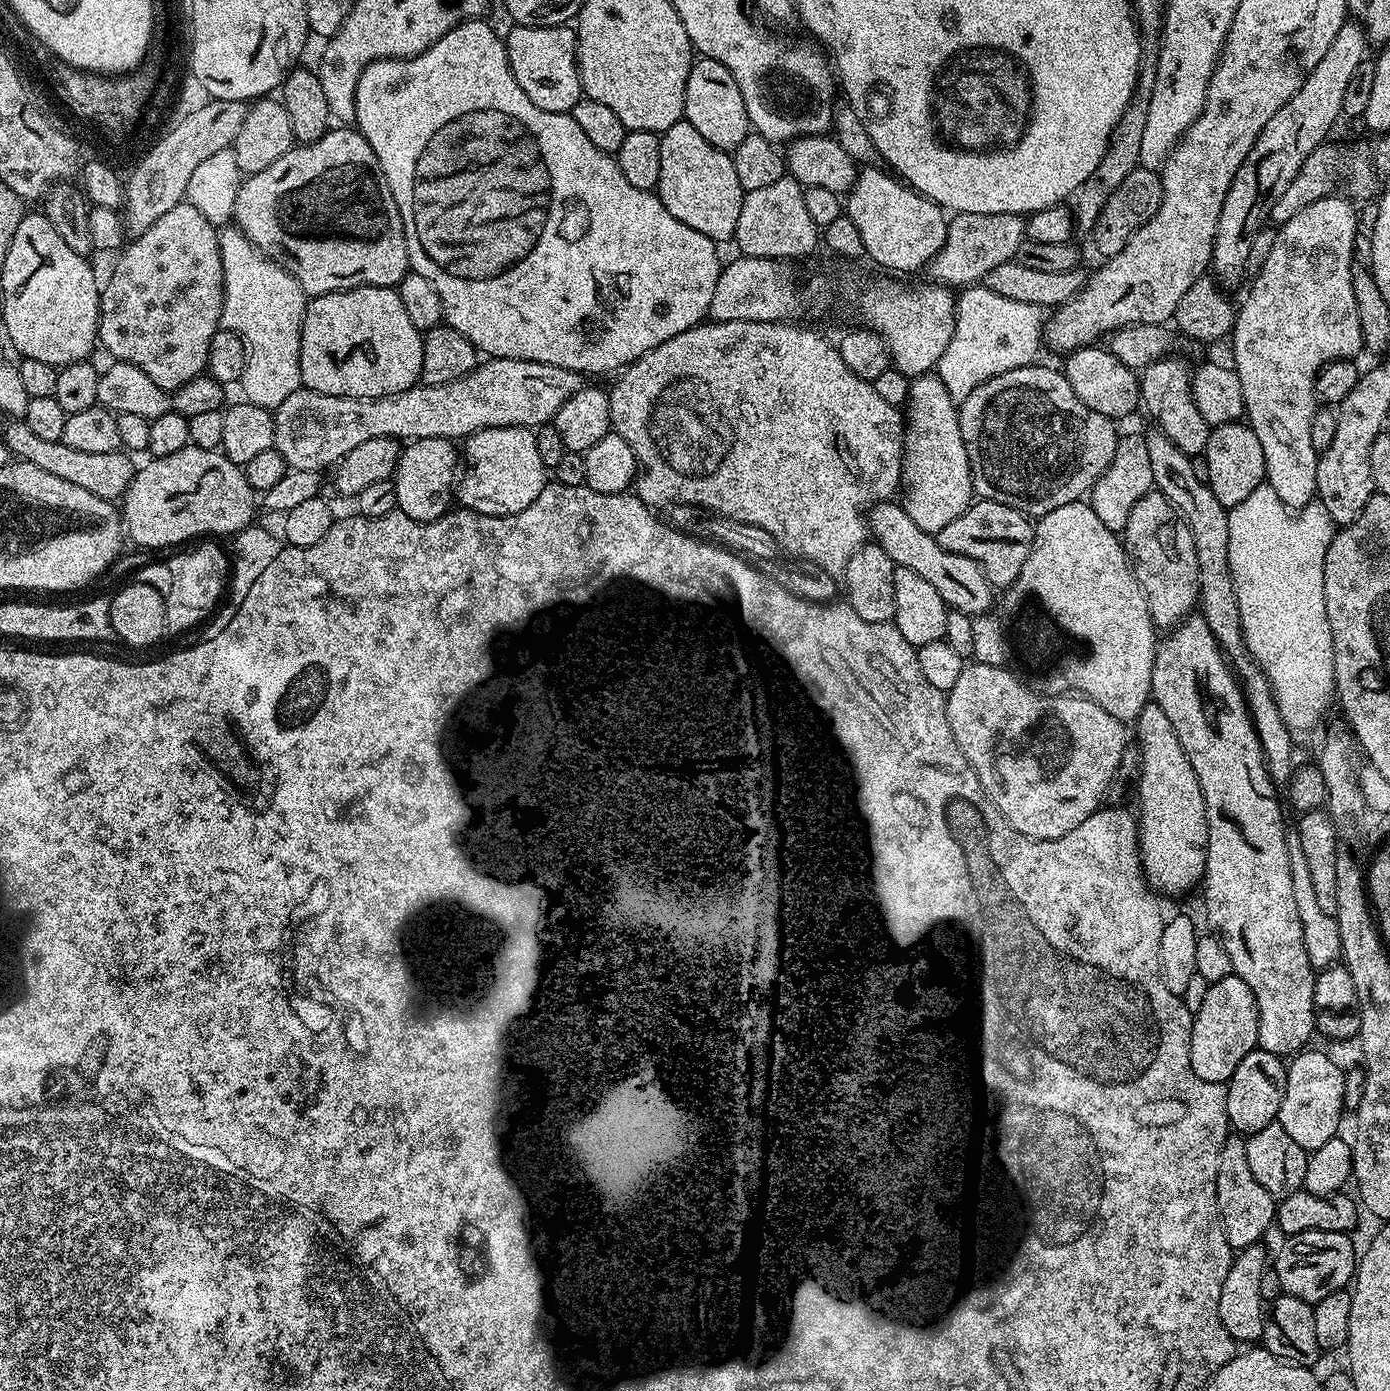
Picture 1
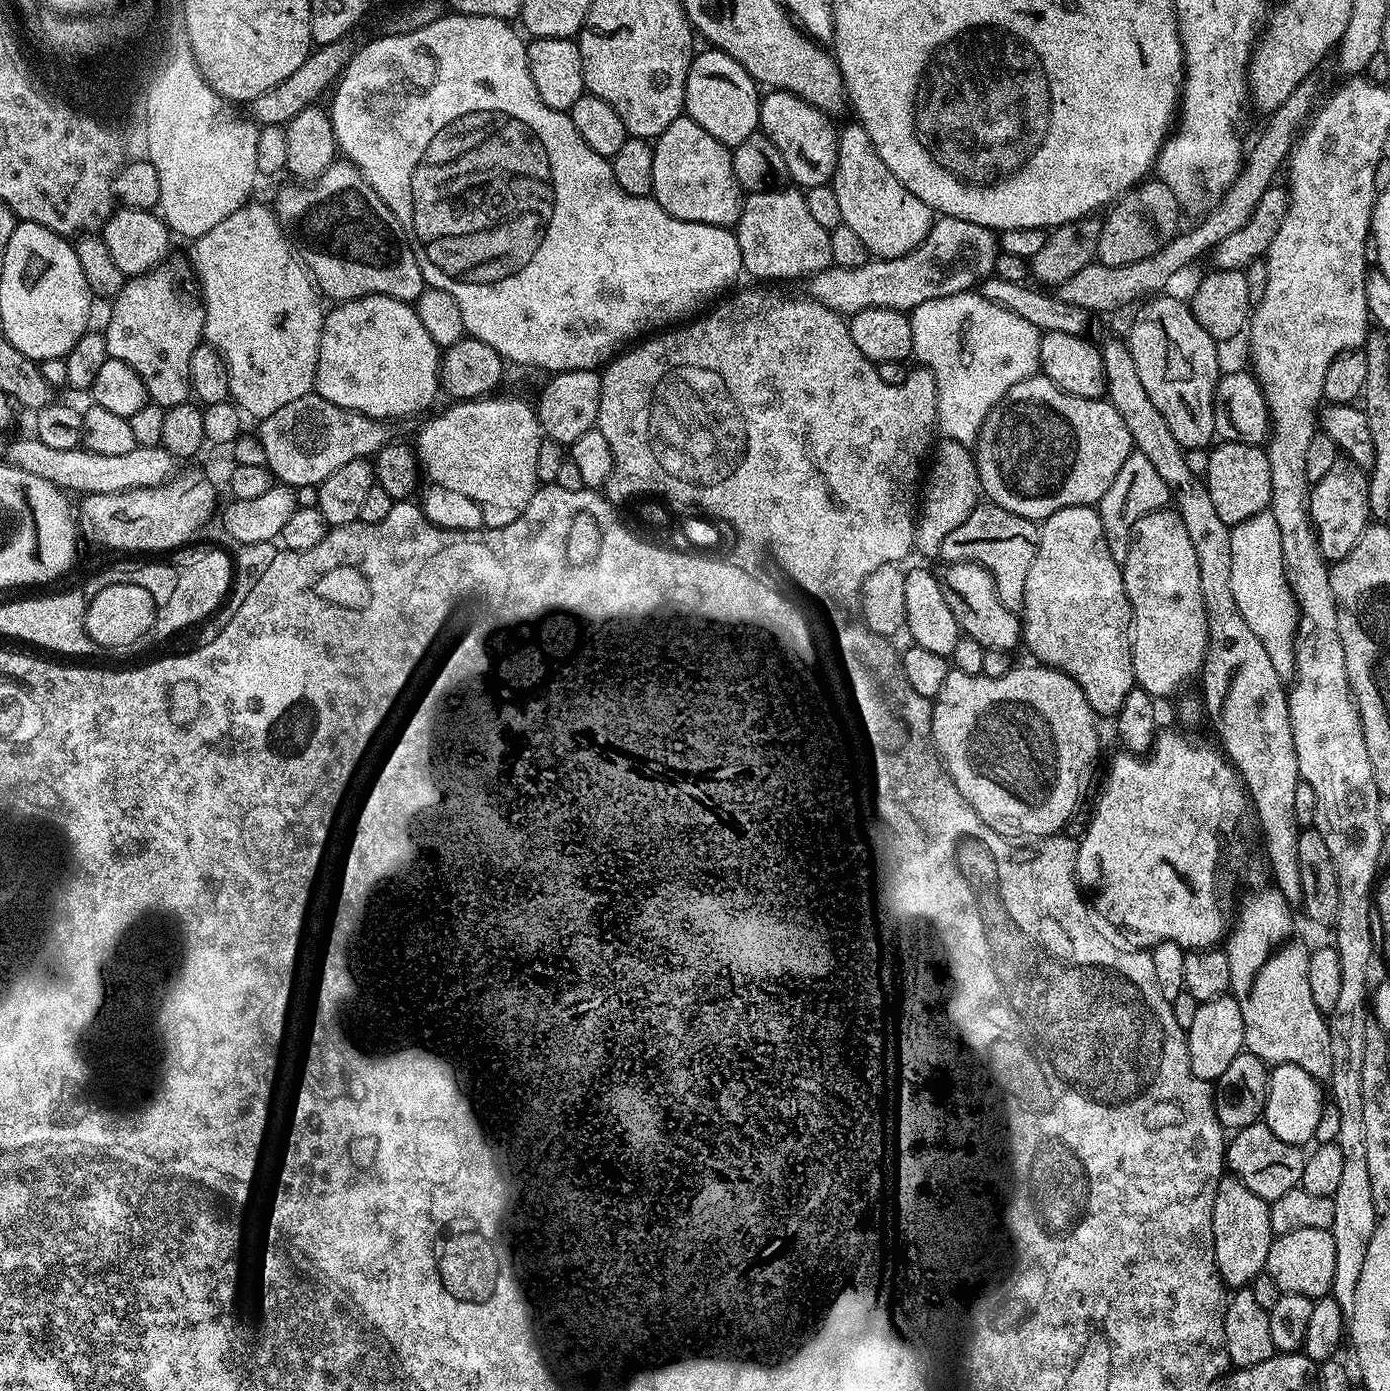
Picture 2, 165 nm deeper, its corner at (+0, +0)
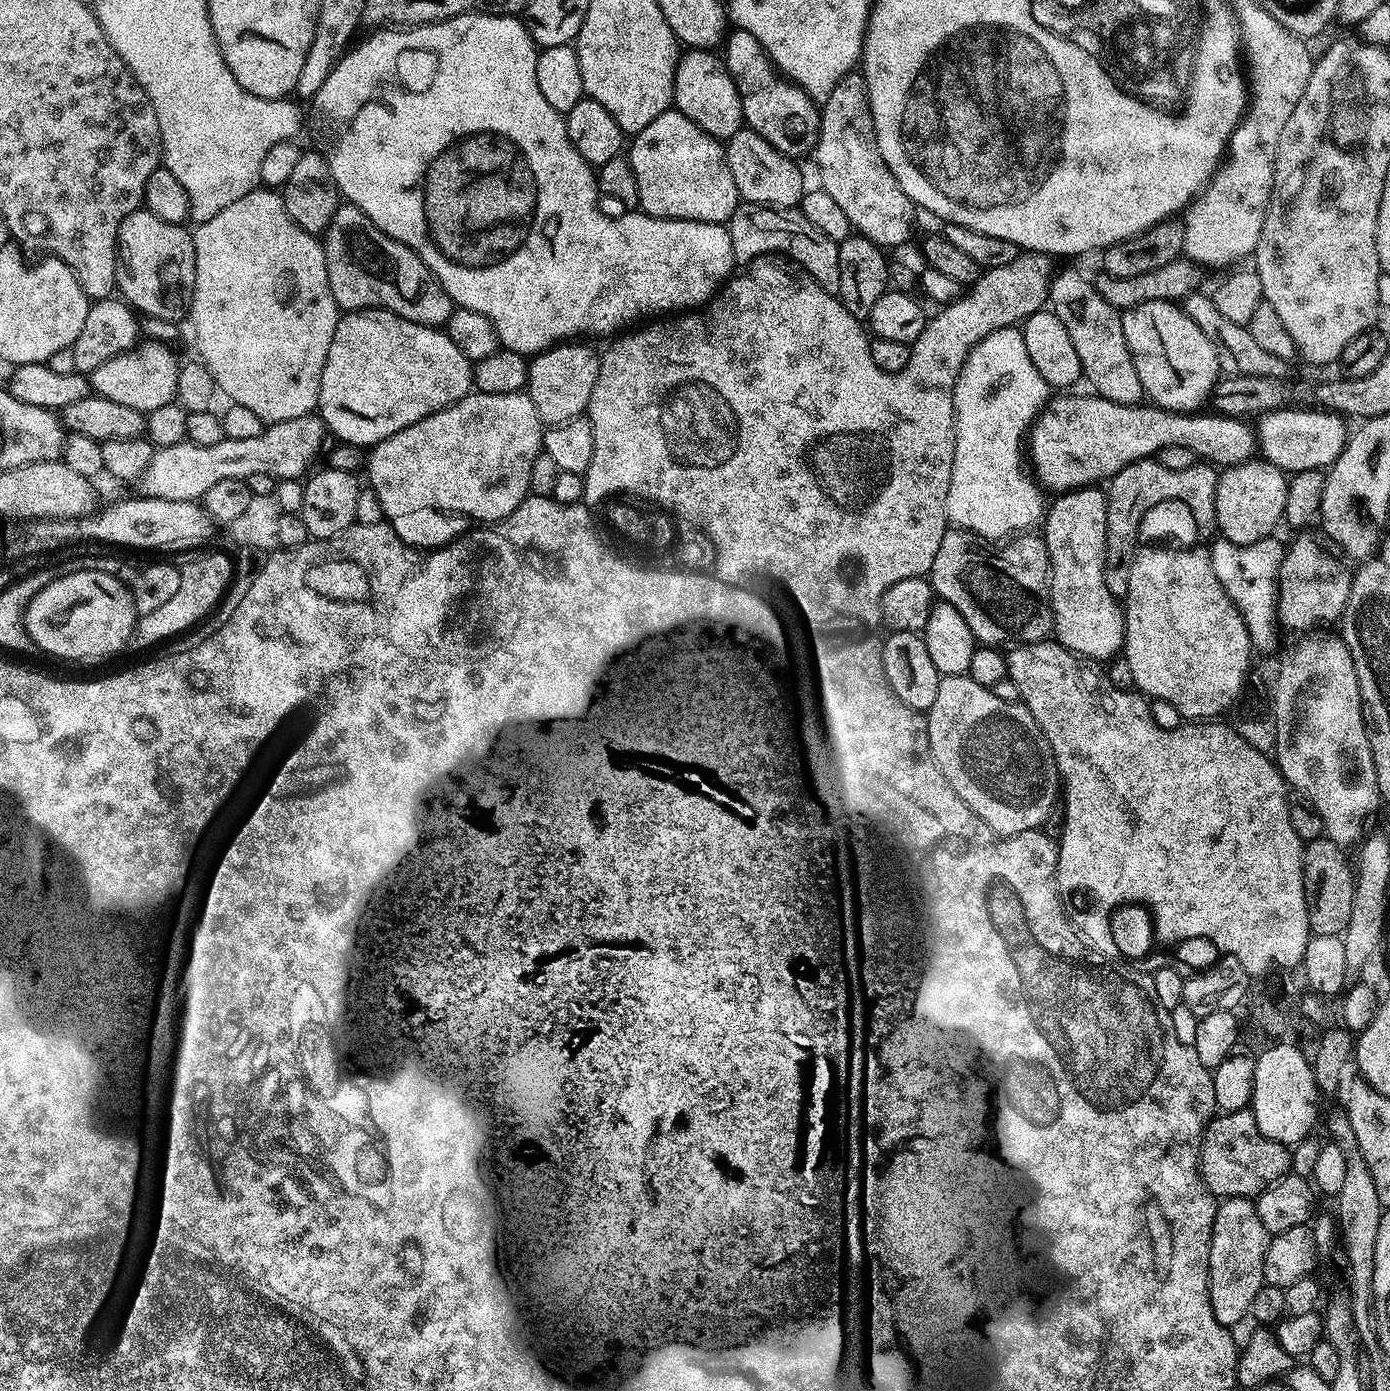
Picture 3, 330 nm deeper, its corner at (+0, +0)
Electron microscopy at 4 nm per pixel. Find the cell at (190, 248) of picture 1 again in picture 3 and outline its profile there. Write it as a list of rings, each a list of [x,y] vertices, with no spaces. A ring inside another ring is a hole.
[[[148,338],[128,352],[110,358],[110,362],[102,362],[98,370],[90,373],[91,391],[110,402],[119,402],[122,406],[130,406],[130,410],[145,414],[158,410],[158,406],[173,403],[181,361],[176,360],[175,354],[168,348],[171,347],[167,343]]]

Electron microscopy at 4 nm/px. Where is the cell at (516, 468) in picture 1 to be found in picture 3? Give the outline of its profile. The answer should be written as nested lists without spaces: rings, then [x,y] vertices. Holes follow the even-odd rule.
[[[475,390],[463,396],[458,402],[422,418],[422,422],[414,422],[414,426],[406,426],[406,430],[398,430],[390,438],[375,445],[366,456],[367,483],[378,494],[378,502],[382,502],[384,512],[410,512],[412,508],[420,508],[420,504],[436,504],[440,508],[459,510],[468,514],[474,522],[499,522],[505,520],[520,503],[528,497],[530,486],[530,466],[534,466],[534,458],[544,447],[544,429],[538,410],[534,410],[534,402],[523,392],[511,392],[510,394],[486,394]]]

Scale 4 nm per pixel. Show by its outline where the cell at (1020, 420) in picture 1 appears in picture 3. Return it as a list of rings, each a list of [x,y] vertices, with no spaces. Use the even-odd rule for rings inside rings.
[[[1056,394],[1040,410],[1039,416],[1032,421],[1030,439],[1026,448],[1032,451],[1032,468],[1035,479],[1052,494],[1072,492],[1076,488],[1087,488],[1111,481],[1126,466],[1139,460],[1155,457],[1166,446],[1186,446],[1186,450],[1194,450],[1201,461],[1213,466],[1241,464],[1253,459],[1258,448],[1258,441],[1251,427],[1247,428],[1243,419],[1223,414],[1185,414],[1183,412],[1167,412],[1164,408],[1139,404],[1115,404],[1095,394],[1088,396],[1068,396],[1072,394]]]

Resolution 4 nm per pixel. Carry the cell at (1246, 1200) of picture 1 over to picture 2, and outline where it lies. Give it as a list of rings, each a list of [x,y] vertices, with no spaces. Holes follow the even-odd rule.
[[[1226,1174],[1218,1182],[1218,1194],[1212,1211],[1214,1254],[1220,1278],[1229,1289],[1239,1290],[1251,1285],[1255,1276],[1265,1271],[1264,1263],[1270,1254],[1274,1233],[1270,1226],[1269,1201],[1258,1198],[1241,1180]]]

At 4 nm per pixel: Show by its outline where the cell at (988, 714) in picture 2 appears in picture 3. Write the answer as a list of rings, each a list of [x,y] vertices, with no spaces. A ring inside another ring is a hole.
[[[966,674],[945,676],[938,686],[938,698],[934,698],[934,706],[927,709],[926,719],[928,722],[928,748],[930,753],[932,752],[933,758],[936,759],[941,774],[944,775],[943,783],[951,787],[954,794],[958,794],[958,798],[962,798],[962,802],[966,802],[966,806],[970,806],[970,810],[974,810],[974,814],[978,814],[978,818],[982,818],[982,822],[986,822],[986,826],[990,826],[990,830],[994,830],[997,836],[1007,838],[1017,836],[1020,832],[1031,832],[1044,826],[1044,823],[1048,820],[1048,815],[1052,812],[1052,807],[1056,804],[1056,800],[1058,804],[1062,796],[1060,770],[1056,764],[1056,755],[1052,752],[1047,737],[1044,736],[1039,725],[1036,724],[1034,714],[1020,700],[998,698],[998,694],[994,694],[990,688],[974,682]]]

